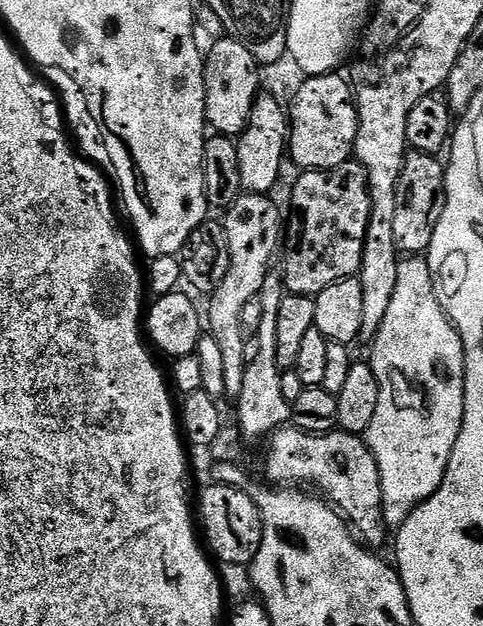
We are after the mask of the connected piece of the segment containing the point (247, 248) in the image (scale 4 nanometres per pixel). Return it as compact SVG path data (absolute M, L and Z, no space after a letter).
M240 193L239 199L227 207L222 219L229 240L229 272L225 280L221 280L221 288L209 295L208 302L211 303L207 310L205 306L205 326L221 348L221 361L225 364L225 388L231 396L237 396L241 392L241 380L247 367L241 312L249 300L259 297L267 275L272 273L271 261L274 258L276 261L285 238L285 214L284 211L283 214L279 211L279 206L273 199L266 194Z

